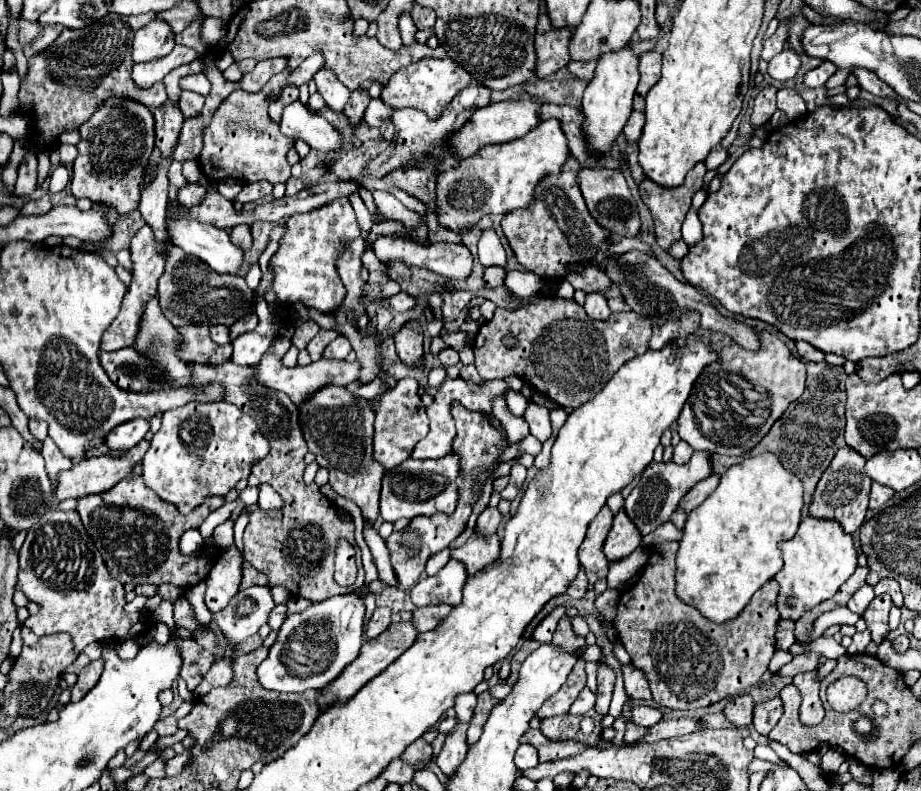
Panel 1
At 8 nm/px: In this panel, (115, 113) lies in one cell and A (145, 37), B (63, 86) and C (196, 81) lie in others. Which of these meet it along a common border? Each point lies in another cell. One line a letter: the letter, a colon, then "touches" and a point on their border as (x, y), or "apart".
A: apart
B: touches (118, 97)
C: apart

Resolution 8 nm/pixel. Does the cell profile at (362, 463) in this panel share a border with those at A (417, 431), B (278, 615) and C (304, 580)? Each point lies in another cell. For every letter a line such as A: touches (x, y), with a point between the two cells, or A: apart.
A: touches (372, 444)
B: apart
C: touches (302, 431)

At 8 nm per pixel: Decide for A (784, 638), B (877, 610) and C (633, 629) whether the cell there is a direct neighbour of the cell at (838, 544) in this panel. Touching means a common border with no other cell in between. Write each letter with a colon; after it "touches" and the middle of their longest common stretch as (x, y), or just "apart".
A: touches (787, 619)
B: apart
C: touches (776, 598)

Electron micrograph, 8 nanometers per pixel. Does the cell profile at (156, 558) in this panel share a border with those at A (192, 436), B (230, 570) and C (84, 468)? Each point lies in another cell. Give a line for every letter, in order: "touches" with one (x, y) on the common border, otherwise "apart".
A: touches (172, 503)
B: touches (212, 564)
C: touches (106, 489)

